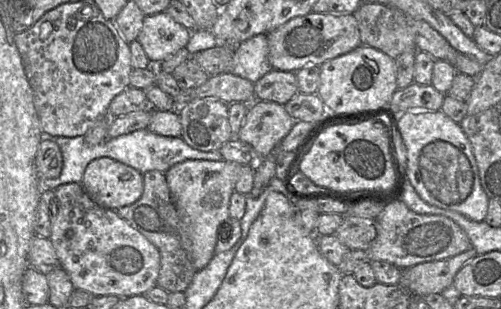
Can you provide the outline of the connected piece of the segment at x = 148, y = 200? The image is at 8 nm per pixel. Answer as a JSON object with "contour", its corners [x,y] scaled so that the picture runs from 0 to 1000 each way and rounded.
{"contour":[[[315,550],[295,553],[285,563],[285,586],[287,608],[281,638],[265,660],[230,683],[315,806],[319,877],[313,926],[335,948],[367,945],[393,880],[379,841],[379,767],[367,744],[367,728],[355,696],[329,560]]]}

